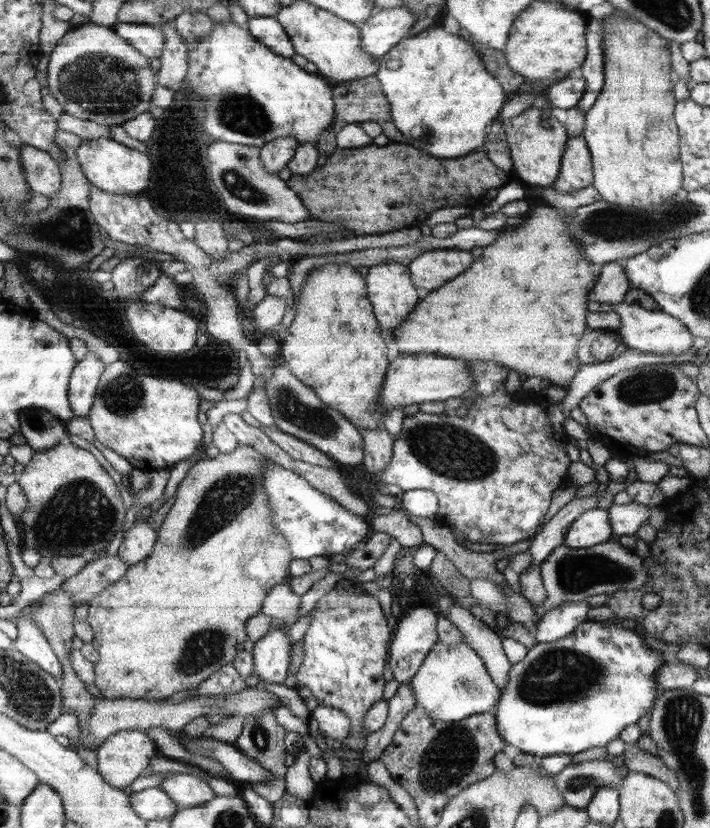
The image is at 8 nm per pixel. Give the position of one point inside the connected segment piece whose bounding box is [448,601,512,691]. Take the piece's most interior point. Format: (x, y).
(487, 642)

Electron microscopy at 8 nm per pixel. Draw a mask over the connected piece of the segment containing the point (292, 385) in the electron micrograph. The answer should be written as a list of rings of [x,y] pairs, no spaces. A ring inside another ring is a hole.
[[[286,362],[277,366],[273,378],[264,382],[268,406],[274,416],[274,426],[294,436],[332,458],[339,466],[360,465],[364,459],[364,442],[360,431],[339,411],[322,403],[318,394],[304,385],[290,370]]]

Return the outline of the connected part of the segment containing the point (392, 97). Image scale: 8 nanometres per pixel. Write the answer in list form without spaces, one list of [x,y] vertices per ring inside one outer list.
[[[442,24],[432,25],[420,33],[411,37],[405,37],[397,46],[394,46],[390,52],[381,58],[381,64],[375,77],[380,81],[383,91],[386,93],[387,99],[391,104],[392,118],[395,122],[395,127],[398,128],[404,136],[403,141],[416,148],[422,149],[424,152],[430,153],[432,156],[444,157],[447,160],[457,159],[475,150],[482,149],[482,146],[485,146],[484,136],[487,136],[486,126],[488,126],[492,120],[496,120],[498,112],[502,112],[502,108],[508,99],[508,94],[503,88],[503,85],[499,83],[496,76],[489,72],[483,58],[476,52],[474,42],[472,42],[470,37],[460,38],[460,35],[446,32]]]

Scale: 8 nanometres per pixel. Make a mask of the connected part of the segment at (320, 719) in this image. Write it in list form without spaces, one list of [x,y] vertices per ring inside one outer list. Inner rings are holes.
[[[318,705],[310,712],[310,718],[318,722],[320,734],[328,739],[332,746],[342,744],[351,734],[351,717],[342,709]]]

